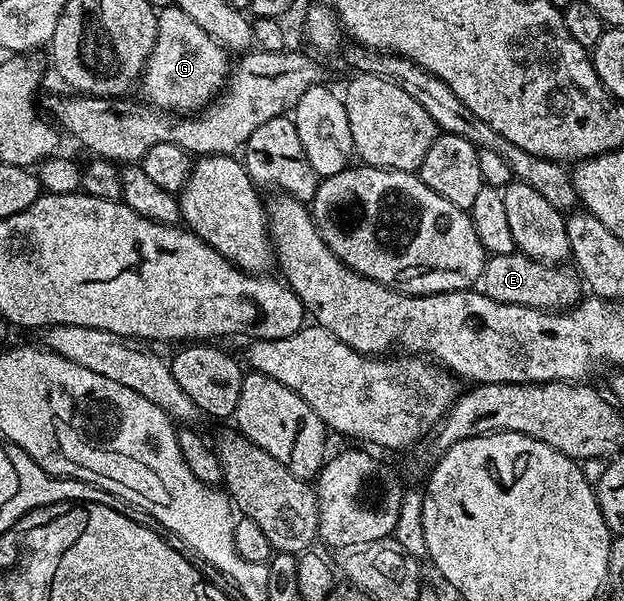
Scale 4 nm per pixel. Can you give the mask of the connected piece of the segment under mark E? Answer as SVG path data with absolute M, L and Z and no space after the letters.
M519 251L489 256L484 263L484 270L478 282L479 292L486 294L498 303L521 305L531 309L550 309L563 311L572 308L581 300L582 281L571 268L561 267L556 263L535 261Z

